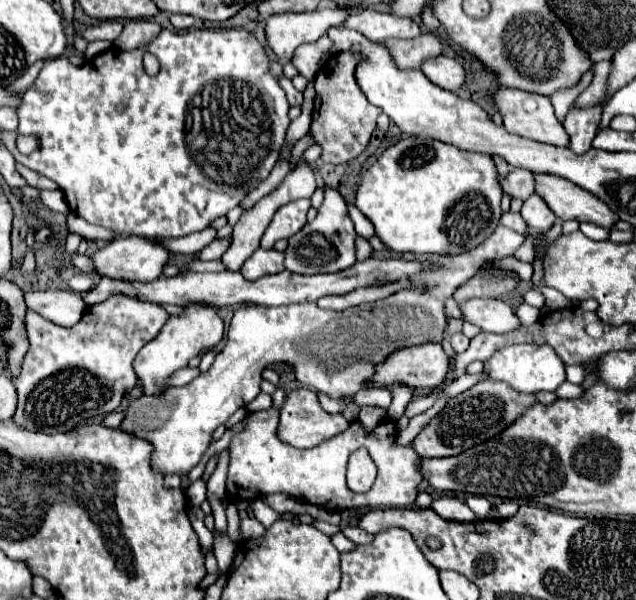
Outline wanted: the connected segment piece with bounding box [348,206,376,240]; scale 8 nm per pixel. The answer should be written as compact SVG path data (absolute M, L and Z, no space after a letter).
M350 206L348 208L348 212L350 212L350 218L352 218L352 222L354 222L354 226L356 226L356 232L360 234L360 236L364 236L364 238L372 238L376 232L374 232L374 226L372 226L372 222L356 208L356 206Z

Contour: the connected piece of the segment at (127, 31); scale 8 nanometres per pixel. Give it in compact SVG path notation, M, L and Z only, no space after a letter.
M128 20L114 46L120 50L144 48L146 44L150 44L150 40L154 40L160 34L160 30L160 24L152 20Z

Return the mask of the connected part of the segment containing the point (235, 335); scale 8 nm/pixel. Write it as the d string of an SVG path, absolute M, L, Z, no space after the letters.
M498 226L490 238L486 238L474 252L458 256L420 256L418 260L446 260L450 272L430 272L430 276L414 276L432 284L428 292L398 292L372 304L360 304L342 312L322 310L316 304L288 304L278 308L266 306L244 306L234 312L226 346L216 354L214 364L208 372L200 374L182 388L166 388L156 396L142 396L134 400L122 424L122 430L138 434L154 444L154 468L162 474L190 472L204 456L210 446L212 432L224 424L238 408L252 402L261 392L262 372L274 362L286 362L294 366L298 382L306 388L324 392L334 400L346 400L350 406L340 414L354 422L360 406L354 404L354 396L362 386L362 380L374 374L374 364L386 358L398 348L424 342L440 342L446 332L444 298L452 296L454 290L476 270L492 260L494 256L514 256L524 236L518 232Z

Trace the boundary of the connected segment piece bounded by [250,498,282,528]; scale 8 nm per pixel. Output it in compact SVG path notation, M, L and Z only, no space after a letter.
M256 498L250 506L252 506L254 516L262 522L262 526L264 526L264 528L270 528L276 520L280 520L280 518L282 518L282 514L280 514L280 512L272 510L272 508L270 508L268 504L264 504L260 498Z

